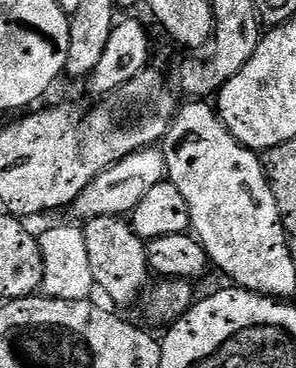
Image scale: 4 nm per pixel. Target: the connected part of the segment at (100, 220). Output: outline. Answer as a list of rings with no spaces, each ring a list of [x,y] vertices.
[[[92,217],[85,222],[83,235],[95,286],[98,289],[102,288],[118,305],[130,305],[138,296],[141,298],[147,288],[146,280],[152,277],[152,270],[146,258],[147,242],[134,234],[133,224],[122,217]]]

